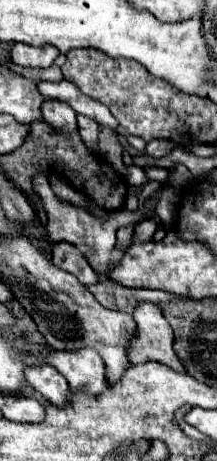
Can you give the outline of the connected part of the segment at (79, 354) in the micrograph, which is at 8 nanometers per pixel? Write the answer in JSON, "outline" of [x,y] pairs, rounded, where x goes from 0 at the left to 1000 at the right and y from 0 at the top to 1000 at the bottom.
{"outline":[[[240,757],[240,766],[203,783],[249,792],[304,818],[332,844],[406,839],[387,848],[406,848],[415,857],[461,857],[488,844],[479,783],[433,757]]]}

